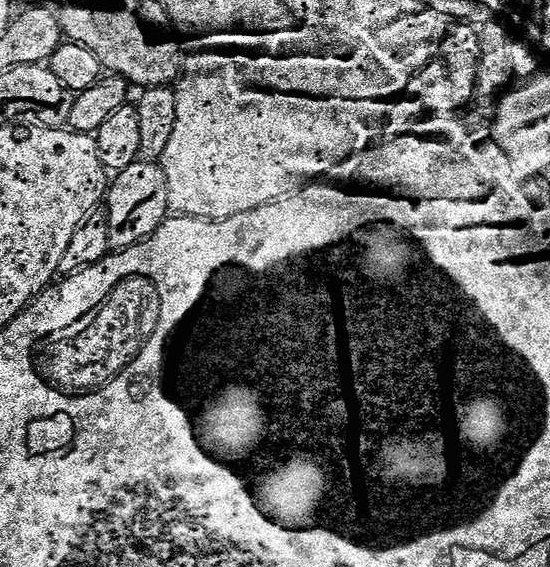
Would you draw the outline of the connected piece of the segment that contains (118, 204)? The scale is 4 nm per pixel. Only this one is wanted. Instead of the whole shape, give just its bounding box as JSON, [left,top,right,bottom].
[105,161,168,250]

